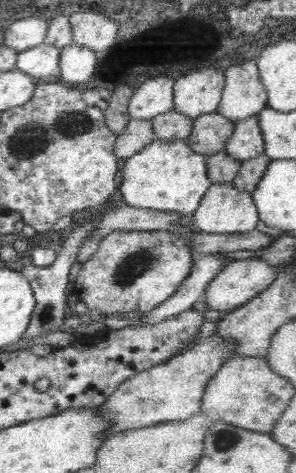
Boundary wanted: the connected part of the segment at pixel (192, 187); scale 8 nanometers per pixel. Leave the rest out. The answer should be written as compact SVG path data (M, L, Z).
M156 139L143 150L124 159L121 170L121 194L126 205L183 215L183 221L195 213L203 195L212 185L207 176L206 155L197 153L184 141Z

